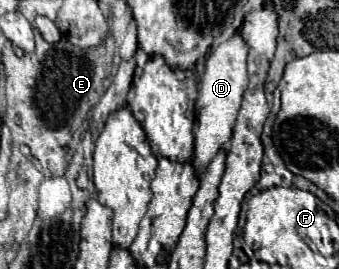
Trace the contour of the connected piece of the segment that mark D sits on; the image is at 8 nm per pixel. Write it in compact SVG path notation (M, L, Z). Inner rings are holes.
M236 30L228 40L220 42L206 60L206 72L200 78L198 100L196 100L196 122L194 122L194 168L198 174L210 164L220 148L232 138L232 128L240 110L242 96L248 88L248 72L246 72L246 56L248 44L242 40L240 30Z

